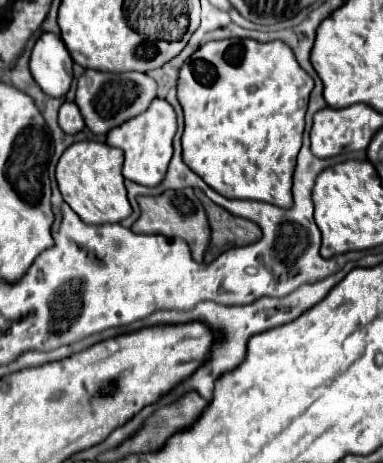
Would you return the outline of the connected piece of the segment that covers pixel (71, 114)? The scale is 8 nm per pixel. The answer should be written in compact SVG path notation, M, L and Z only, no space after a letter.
M64 102L60 106L58 112L58 126L66 132L66 134L76 134L84 128L84 120L80 110L74 106L74 102Z

